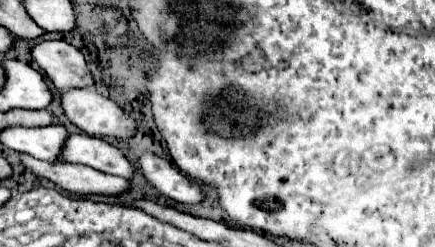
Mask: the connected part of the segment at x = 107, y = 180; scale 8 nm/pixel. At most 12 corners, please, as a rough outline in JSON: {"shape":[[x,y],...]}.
{"shape":[[22,163],[74,195],[116,197],[130,189],[126,179],[86,165]]}

